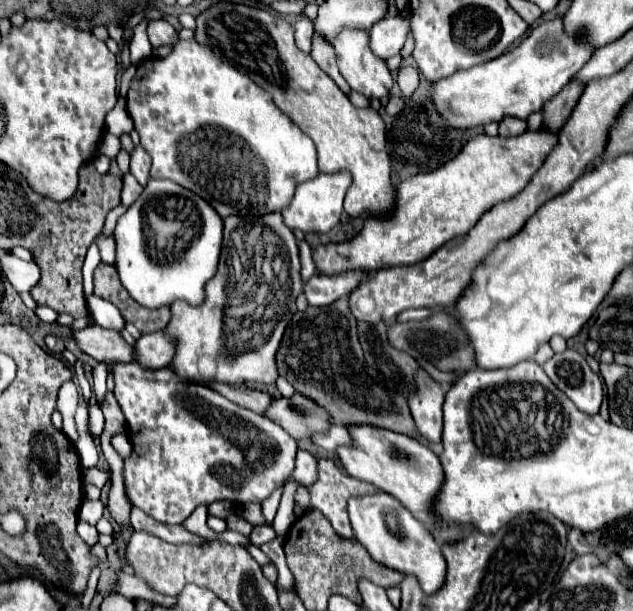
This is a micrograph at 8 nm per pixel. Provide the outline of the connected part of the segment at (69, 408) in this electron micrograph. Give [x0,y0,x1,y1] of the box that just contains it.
[57,380,79,443]

